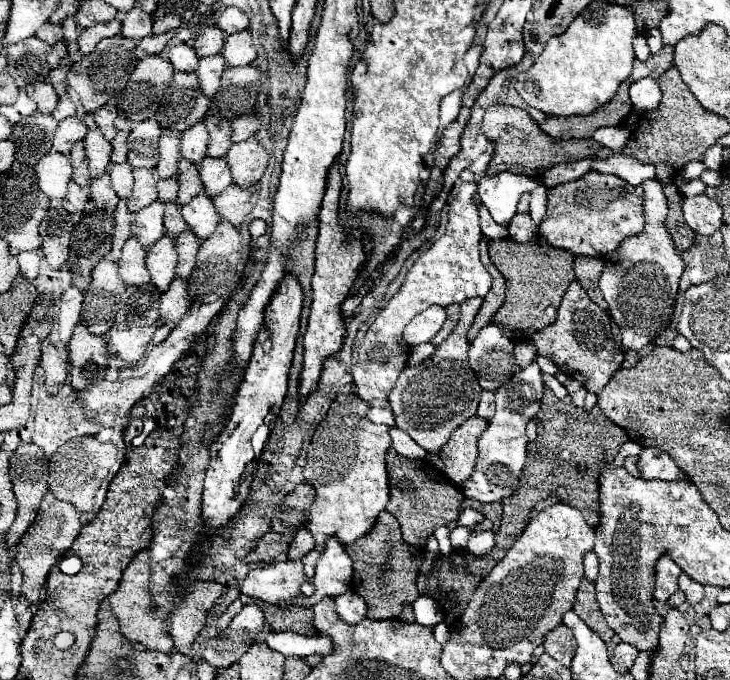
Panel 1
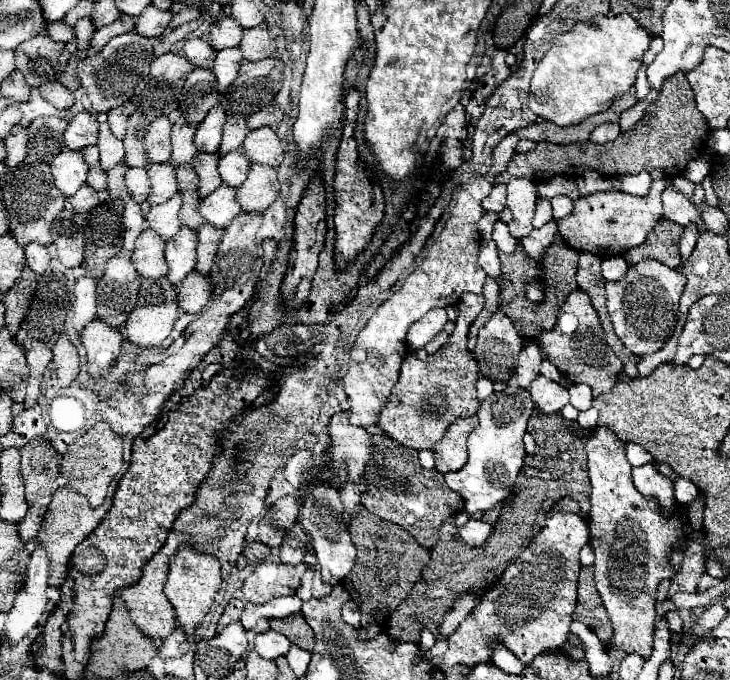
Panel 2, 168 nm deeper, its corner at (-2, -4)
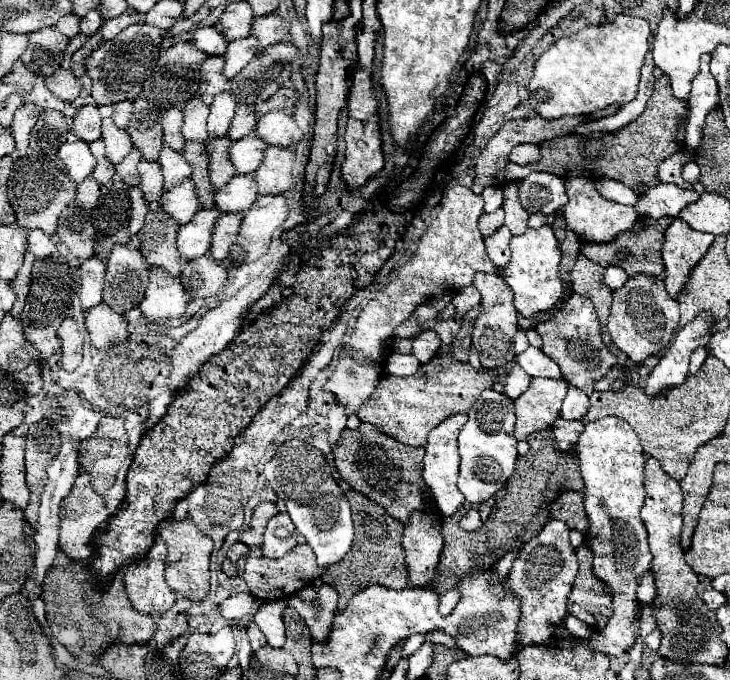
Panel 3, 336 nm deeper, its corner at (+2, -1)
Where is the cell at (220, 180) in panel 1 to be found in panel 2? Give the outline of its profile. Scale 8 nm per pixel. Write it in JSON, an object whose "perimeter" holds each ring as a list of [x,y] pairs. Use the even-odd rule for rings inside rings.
{"perimeter":[[[233,150],[219,160],[219,172],[223,178],[223,184],[239,188],[247,180],[247,172],[251,170],[251,162],[243,158],[243,150]]]}

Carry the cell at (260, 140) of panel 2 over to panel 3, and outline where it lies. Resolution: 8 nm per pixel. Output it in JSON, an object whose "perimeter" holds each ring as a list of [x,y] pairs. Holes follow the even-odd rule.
{"perimeter":[[[271,111],[263,115],[255,125],[255,135],[267,145],[277,145],[285,149],[291,149],[303,137],[301,129],[295,125],[291,115],[283,111]]]}

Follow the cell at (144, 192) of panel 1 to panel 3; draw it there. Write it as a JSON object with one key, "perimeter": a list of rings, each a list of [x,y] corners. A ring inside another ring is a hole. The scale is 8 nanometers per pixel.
{"perimeter":[[[163,147],[161,153],[159,153],[159,165],[161,165],[161,171],[163,171],[163,189],[169,191],[173,189],[175,185],[179,185],[185,177],[191,175],[191,167],[189,163],[183,159],[181,153],[175,153],[171,151],[169,147]]]}

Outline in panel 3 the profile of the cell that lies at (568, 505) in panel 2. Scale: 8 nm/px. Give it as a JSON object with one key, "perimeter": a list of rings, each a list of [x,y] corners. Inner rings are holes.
{"perimeter":[[[567,491],[557,497],[557,501],[551,505],[551,519],[565,521],[571,529],[577,529],[581,533],[587,531],[587,515],[583,511],[583,493]]]}

